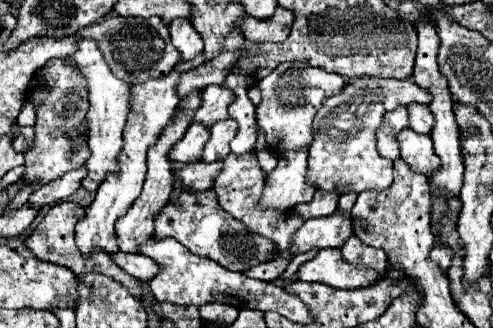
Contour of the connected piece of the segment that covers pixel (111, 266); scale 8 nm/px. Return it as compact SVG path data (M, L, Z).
M59 202L59 204L55 204L55 206L47 212L47 216L39 222L39 226L33 230L33 234L29 236L29 240L25 240L27 250L29 250L35 258L39 258L39 260L45 260L45 262L51 262L51 264L59 264L59 266L71 268L77 276L79 276L79 274L91 274L91 272L99 272L99 274L111 276L113 280L117 280L119 284L123 284L125 288L129 288L129 292L131 292L135 298L143 300L145 294L143 294L139 282L137 282L133 276L129 276L125 270L121 270L121 268L109 258L109 254L97 254L97 256L93 256L93 260L85 260L85 258L77 252L75 236L73 236L73 234L75 234L75 224L77 224L77 220L79 220L83 214L85 214L85 208L81 208L81 206L73 204L73 202Z

